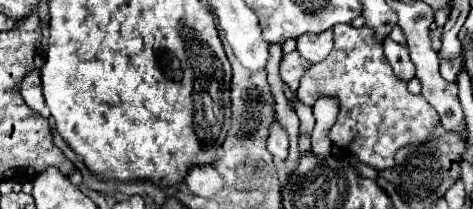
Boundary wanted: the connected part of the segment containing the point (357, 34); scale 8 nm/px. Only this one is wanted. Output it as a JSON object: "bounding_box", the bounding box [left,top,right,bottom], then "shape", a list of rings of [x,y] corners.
{"bounding_box":[295,24,439,170],"shape":[[[339,24],[333,28],[333,32],[335,32],[335,46],[331,54],[319,64],[313,64],[313,68],[303,76],[295,96],[299,102],[309,104],[309,106],[313,106],[317,96],[321,94],[337,98],[341,102],[341,112],[337,116],[335,126],[329,132],[331,142],[341,148],[347,148],[357,160],[373,166],[375,170],[391,168],[395,166],[395,152],[399,148],[409,146],[409,144],[423,144],[429,140],[433,128],[439,124],[439,114],[435,114],[435,110],[429,106],[429,102],[423,96],[413,96],[407,90],[407,82],[399,80],[393,74],[383,54],[381,42],[375,38],[375,32],[369,26],[353,28],[351,24]]]}

